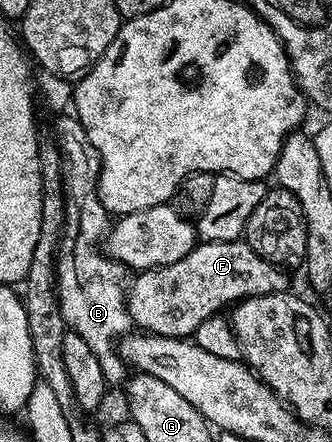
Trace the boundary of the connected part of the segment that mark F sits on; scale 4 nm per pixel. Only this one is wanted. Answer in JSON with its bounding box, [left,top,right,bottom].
[128,239,289,338]

